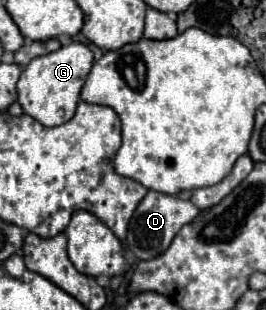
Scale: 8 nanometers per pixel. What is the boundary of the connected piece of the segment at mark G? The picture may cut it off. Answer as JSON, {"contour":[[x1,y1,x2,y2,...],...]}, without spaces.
{"contour":[[83,43,63,45,61,49,35,57,21,73,17,81,17,101,27,115,37,119,45,127,55,127,69,121,75,115,81,87,93,67,93,53]]}

